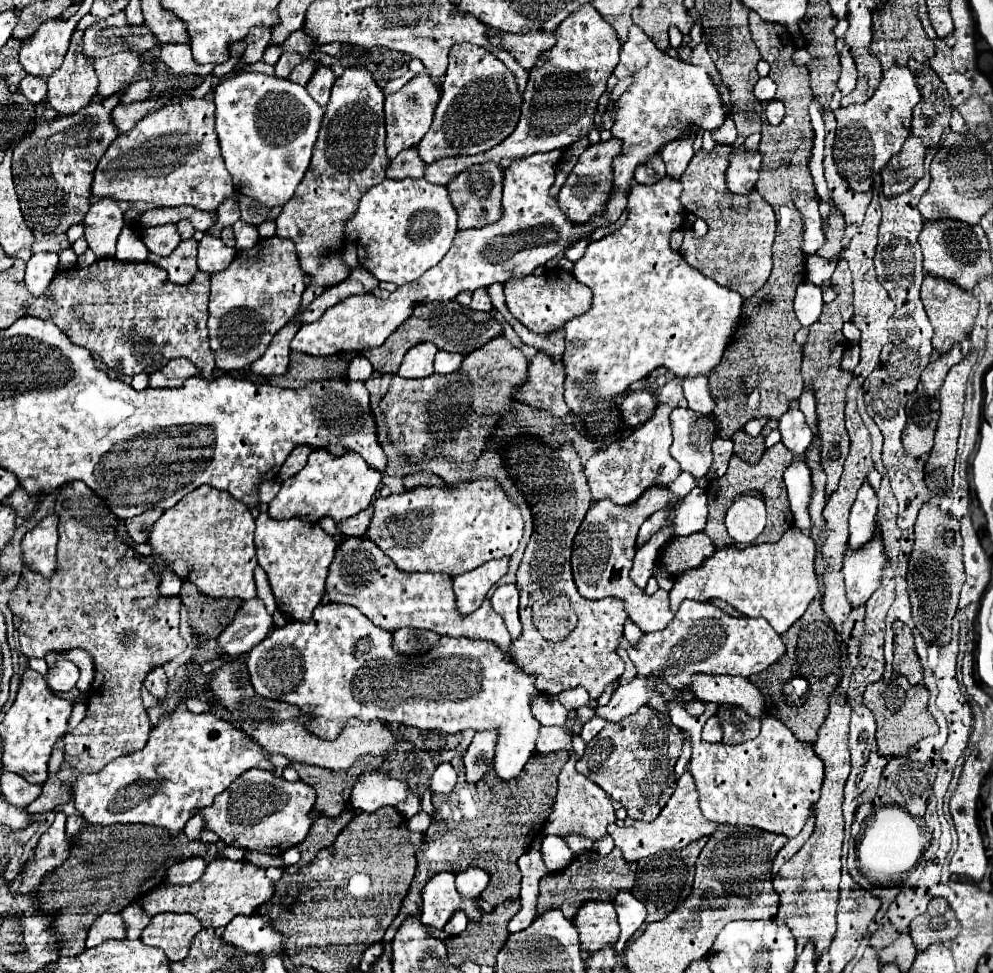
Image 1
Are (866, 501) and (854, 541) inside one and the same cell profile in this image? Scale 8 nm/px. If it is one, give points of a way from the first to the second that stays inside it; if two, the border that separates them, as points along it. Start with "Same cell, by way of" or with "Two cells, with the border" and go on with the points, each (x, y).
Same cell, by way of (870, 514)

